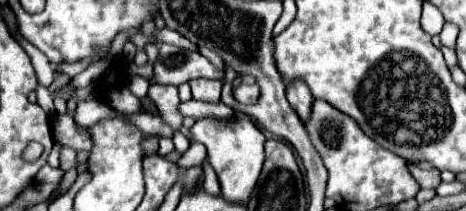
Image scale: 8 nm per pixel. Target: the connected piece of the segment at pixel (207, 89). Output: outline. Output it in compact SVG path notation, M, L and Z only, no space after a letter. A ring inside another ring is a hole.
M197 78L189 82L191 90L193 90L193 98L195 100L205 100L205 102L217 102L221 96L221 82L219 80L205 80L205 78Z

